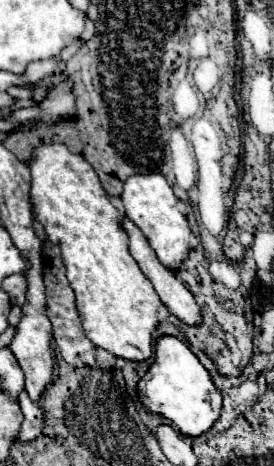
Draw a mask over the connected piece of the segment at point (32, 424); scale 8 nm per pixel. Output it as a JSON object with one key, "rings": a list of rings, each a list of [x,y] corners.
{"rings":[[[22,390],[20,396],[18,396],[18,402],[20,402],[20,408],[24,412],[24,422],[22,422],[22,430],[20,430],[20,440],[34,440],[36,436],[42,434],[42,428],[44,428],[44,422],[42,422],[42,410],[36,402],[32,402],[28,398],[28,392]]]}

